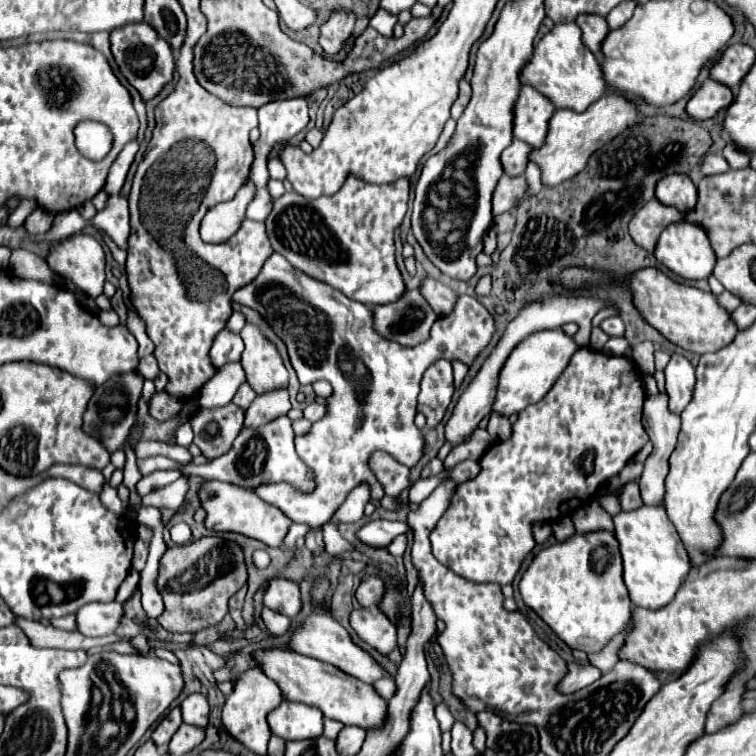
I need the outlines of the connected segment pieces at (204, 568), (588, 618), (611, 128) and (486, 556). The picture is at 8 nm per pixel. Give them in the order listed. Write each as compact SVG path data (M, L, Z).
M204 536L184 546L166 548L160 558L158 590L164 598L164 610L172 610L172 632L198 632L216 626L228 614L228 600L248 580L244 550L220 536Z
M592 532L588 536L574 534L566 542L556 542L540 550L522 574L520 596L524 604L532 608L562 642L566 642L572 650L582 652L602 650L616 634L626 630L632 612L632 602L622 580L622 558L612 532Z
M606 94L594 104L588 106L584 112L574 110L556 110L550 118L546 140L542 148L532 148L528 160L534 162L542 172L542 184L546 188L552 188L556 184L562 184L584 170L590 154L598 148L602 148L606 142L610 142L614 136L618 136L626 126L634 124L636 110L634 104L630 104L624 96L618 94Z
M578 348L554 388L538 404L520 412L512 426L512 436L486 450L480 458L480 472L458 484L458 492L454 492L450 508L430 534L434 556L468 580L496 582L500 586L510 584L520 570L522 560L536 546L532 534L534 524L570 516L608 480L618 476L628 458L648 442L648 434L640 422L642 402L642 378L638 366L630 362L630 358Z

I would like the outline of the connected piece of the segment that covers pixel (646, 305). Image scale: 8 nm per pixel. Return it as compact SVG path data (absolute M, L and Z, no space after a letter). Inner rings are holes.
M656 268L638 270L632 276L630 288L634 294L634 304L644 320L672 344L688 352L694 352L698 356L706 352L718 352L718 348L730 344L738 334L734 320L730 320L730 312L718 302L718 296L694 286L680 284Z

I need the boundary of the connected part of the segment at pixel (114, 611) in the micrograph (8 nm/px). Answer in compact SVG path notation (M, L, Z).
M92 602L76 612L78 632L84 636L108 636L120 626L124 610L118 602Z

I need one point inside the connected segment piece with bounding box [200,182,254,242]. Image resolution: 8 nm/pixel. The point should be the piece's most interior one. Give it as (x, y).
(220, 222)

